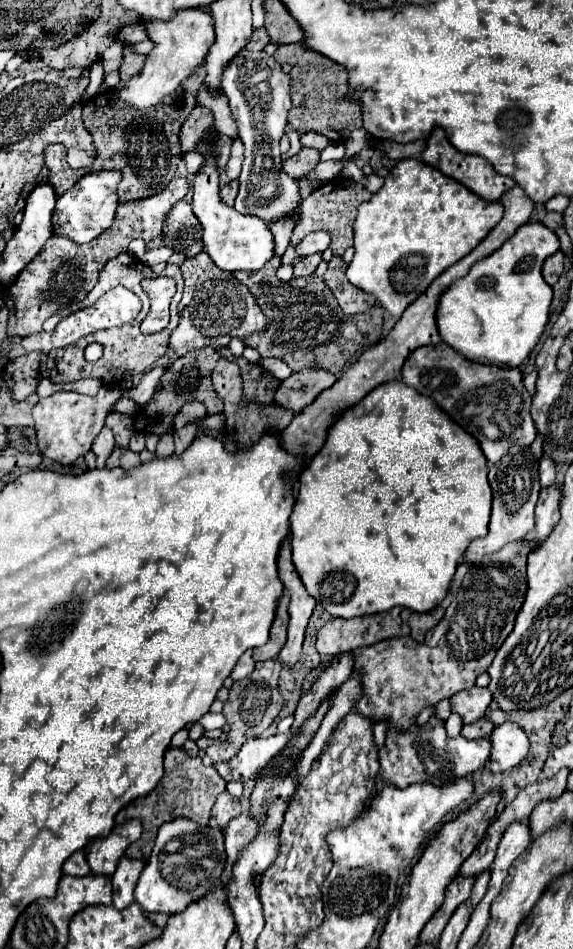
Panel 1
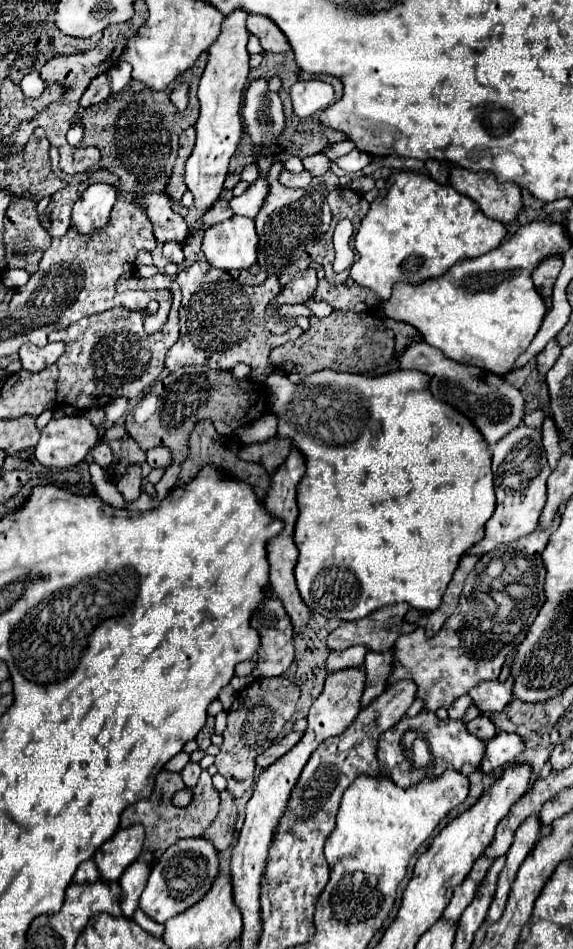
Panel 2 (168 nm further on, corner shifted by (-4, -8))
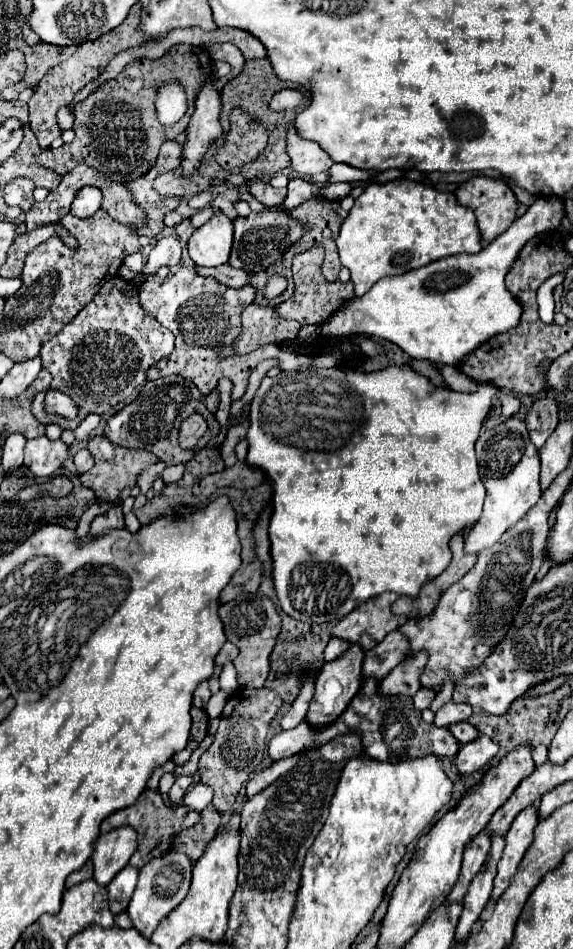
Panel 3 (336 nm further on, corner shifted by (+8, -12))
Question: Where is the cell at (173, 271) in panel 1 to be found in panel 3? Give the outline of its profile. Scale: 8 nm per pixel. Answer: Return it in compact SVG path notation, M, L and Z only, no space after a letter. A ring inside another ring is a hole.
M112 277L52 341L42 345L42 365L52 373L50 389L70 395L80 407L80 415L74 421L46 415L44 393L38 393L32 399L32 415L42 425L56 423L60 425L60 429L74 431L86 419L86 415L104 415L108 409L126 401L130 393L146 381L146 371L152 363L172 353L174 335L158 321L140 311L138 297L130 299L122 293L128 289L130 287L126 281L122 281L120 277ZM116 349L120 353L116 353Z

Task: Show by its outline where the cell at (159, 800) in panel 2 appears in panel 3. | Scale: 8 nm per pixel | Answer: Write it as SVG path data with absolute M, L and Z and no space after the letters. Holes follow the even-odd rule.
M144 791L134 805L126 807L122 811L116 811L110 817L106 817L102 821L100 831L106 833L106 831L112 831L112 829L122 827L122 825L134 827L138 831L138 841L140 841L140 865L134 865L134 867L142 869L150 859L154 859L158 855L164 855L170 849L172 839L174 839L176 833L180 833L180 831L196 825L198 821L200 821L200 813L196 813L196 811L184 807L184 805L180 805L180 807L168 807L158 791Z

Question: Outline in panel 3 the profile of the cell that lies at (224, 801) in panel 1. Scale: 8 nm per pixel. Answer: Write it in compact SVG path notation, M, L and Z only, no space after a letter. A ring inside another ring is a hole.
M208 805L202 813L200 813L200 823L196 823L194 827L186 829L186 831L180 831L176 837L174 837L174 843L172 843L172 849L174 851L182 851L184 855L188 855L192 861L196 861L202 851L204 851L204 845L216 835L218 827L220 827L220 815L218 811L214 809L214 805Z

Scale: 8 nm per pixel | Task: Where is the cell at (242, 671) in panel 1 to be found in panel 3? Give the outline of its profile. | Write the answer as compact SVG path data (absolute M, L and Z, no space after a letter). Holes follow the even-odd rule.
M226 641L226 643L222 645L222 649L220 649L220 653L216 655L216 663L218 663L218 665L224 665L224 663L232 661L236 655L238 655L236 645L232 645L230 641Z

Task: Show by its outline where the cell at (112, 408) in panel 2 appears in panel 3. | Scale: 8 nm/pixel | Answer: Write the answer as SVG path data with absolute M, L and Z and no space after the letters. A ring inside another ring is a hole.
M88 415L88 417L78 425L78 429L74 431L76 441L86 439L86 437L88 437L96 427L98 427L98 423L100 423L100 415Z

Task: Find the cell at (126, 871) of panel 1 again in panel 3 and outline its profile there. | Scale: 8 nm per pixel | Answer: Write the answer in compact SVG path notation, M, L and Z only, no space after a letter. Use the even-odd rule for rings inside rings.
M124 867L108 885L108 897L110 897L110 911L116 915L120 911L126 911L130 897L134 893L138 881L138 871L134 867Z

